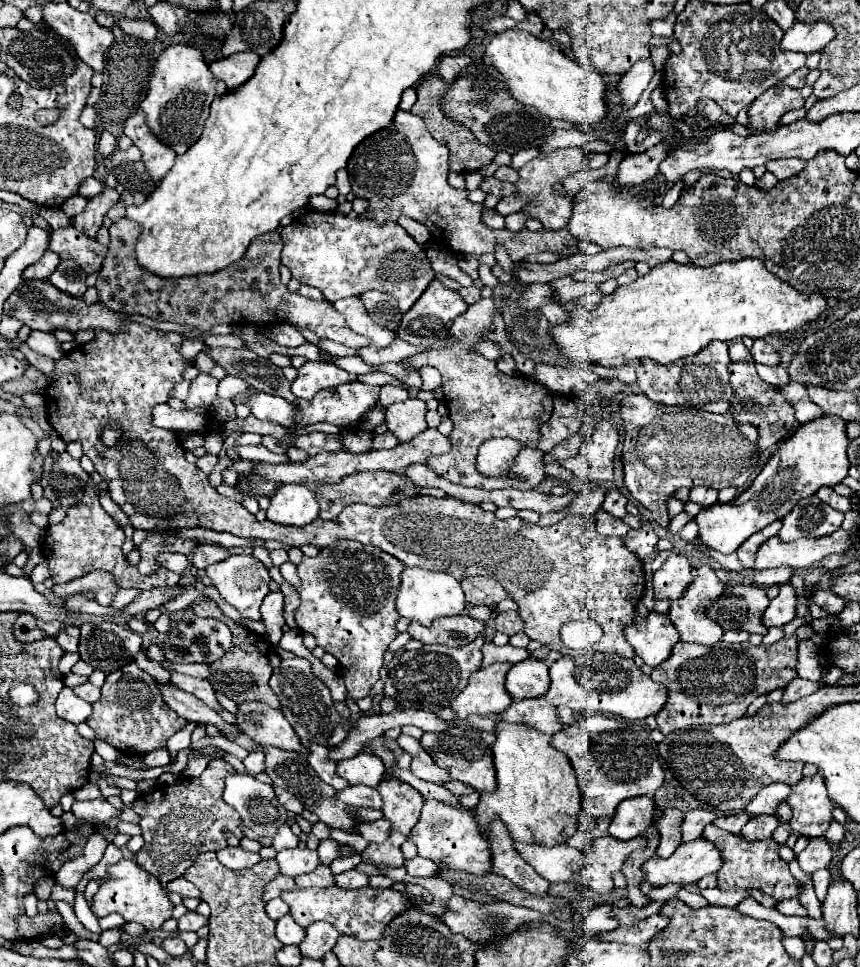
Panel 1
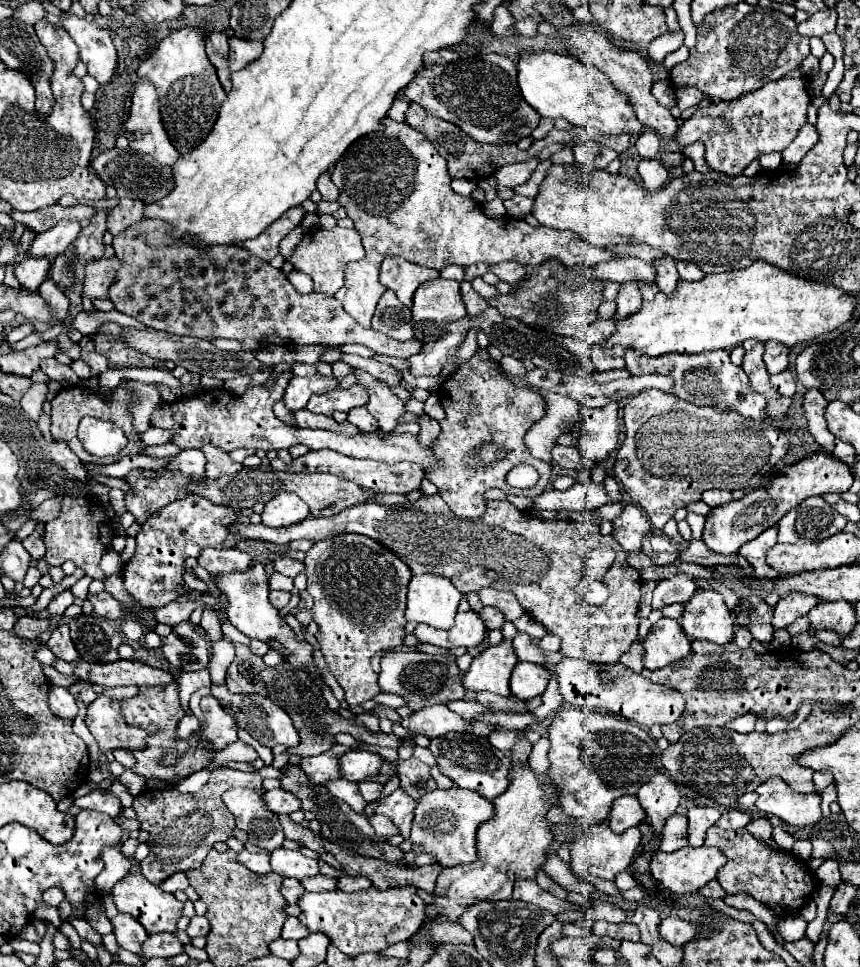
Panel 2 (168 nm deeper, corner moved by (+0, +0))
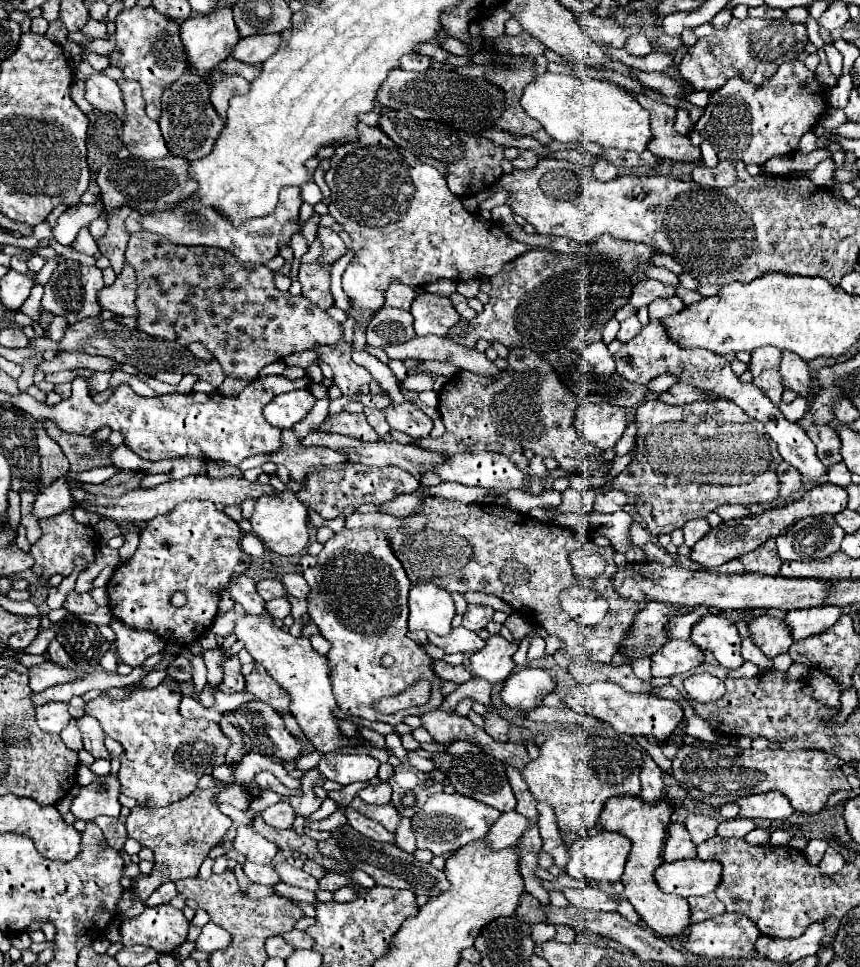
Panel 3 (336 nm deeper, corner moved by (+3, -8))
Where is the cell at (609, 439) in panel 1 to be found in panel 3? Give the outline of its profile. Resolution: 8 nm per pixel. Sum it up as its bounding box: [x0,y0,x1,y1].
[575,404,627,448]

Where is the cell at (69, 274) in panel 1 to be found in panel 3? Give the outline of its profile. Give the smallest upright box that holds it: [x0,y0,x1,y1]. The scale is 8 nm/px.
[45,314,69,342]

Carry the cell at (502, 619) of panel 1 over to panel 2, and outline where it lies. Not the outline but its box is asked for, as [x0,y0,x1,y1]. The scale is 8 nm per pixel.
[478,606,504,628]

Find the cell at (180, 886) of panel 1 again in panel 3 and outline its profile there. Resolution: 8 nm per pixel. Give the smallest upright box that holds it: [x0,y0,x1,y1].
[145,882,177,906]

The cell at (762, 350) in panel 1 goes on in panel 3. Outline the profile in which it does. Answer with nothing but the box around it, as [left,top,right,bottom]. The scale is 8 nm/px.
[779,350,811,396]

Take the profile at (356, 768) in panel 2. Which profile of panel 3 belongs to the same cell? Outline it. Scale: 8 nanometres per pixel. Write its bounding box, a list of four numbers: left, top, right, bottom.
[319,752,379,786]

